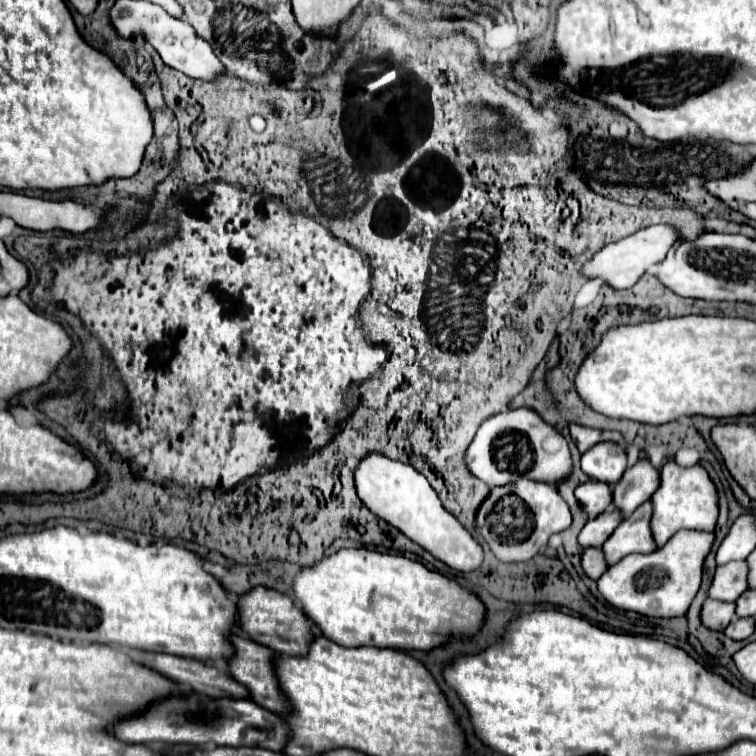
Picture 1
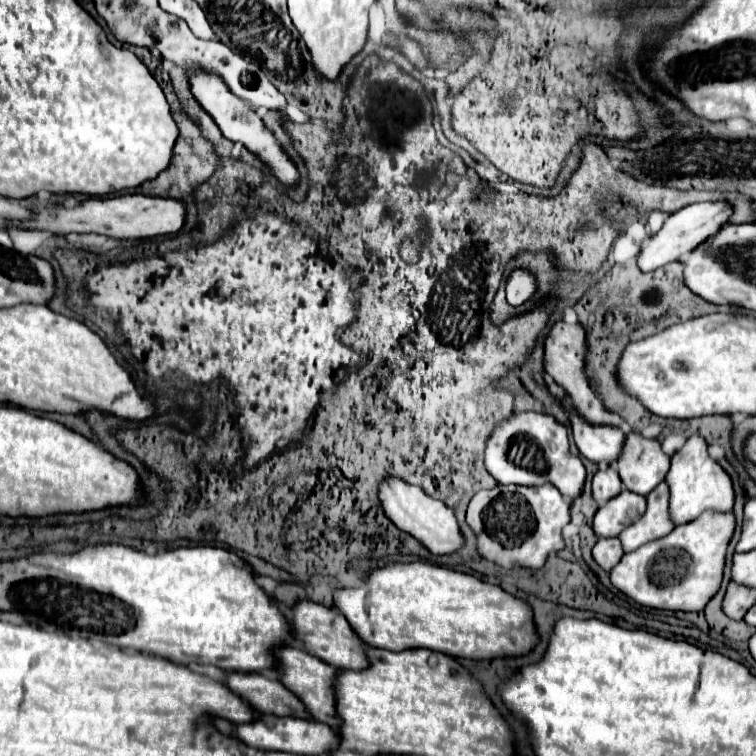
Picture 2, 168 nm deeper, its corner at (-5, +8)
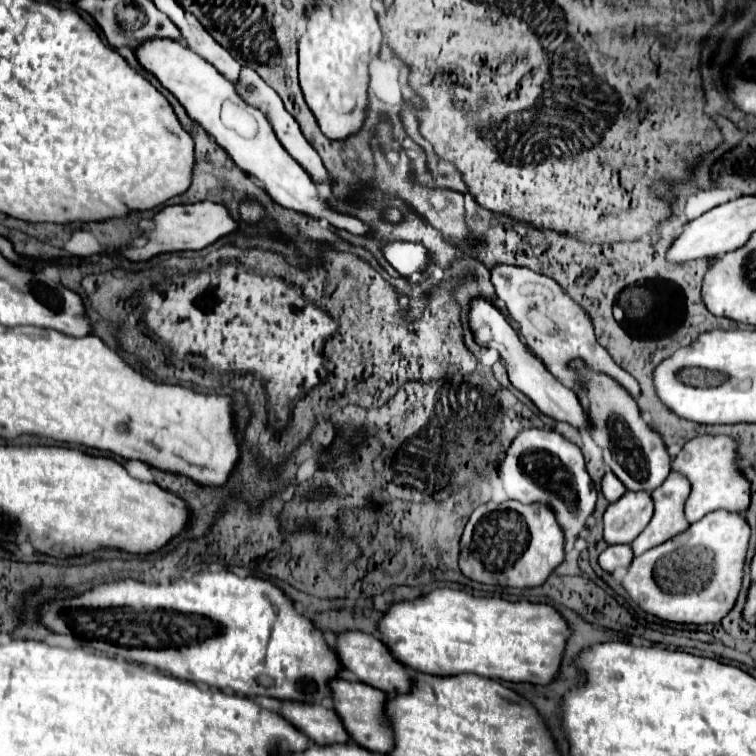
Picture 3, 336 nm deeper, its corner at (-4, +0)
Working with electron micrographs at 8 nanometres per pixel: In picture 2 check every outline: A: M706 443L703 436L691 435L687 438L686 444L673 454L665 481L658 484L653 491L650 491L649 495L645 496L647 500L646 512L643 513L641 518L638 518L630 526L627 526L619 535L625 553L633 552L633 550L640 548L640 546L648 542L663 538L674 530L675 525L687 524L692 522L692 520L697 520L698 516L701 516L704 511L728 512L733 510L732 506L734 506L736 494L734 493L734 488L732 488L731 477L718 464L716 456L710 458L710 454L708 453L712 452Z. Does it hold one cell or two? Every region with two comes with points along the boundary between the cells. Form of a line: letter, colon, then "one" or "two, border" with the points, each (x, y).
A: two, border (665, 480), (669, 490), (668, 508), (670, 519), (674, 525)

